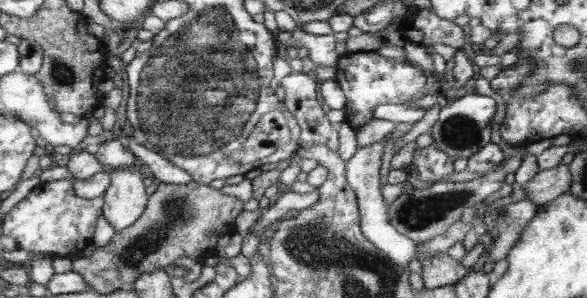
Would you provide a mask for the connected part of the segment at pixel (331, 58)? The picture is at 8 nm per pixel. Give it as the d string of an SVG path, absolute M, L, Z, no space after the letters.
M301 26L292 31L292 38L308 49L309 58L320 66L338 66L340 56L336 52L336 38L333 34L314 35L305 32Z

